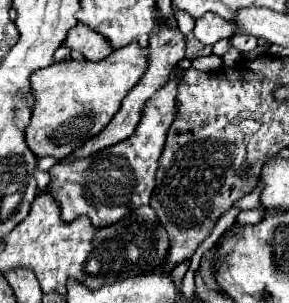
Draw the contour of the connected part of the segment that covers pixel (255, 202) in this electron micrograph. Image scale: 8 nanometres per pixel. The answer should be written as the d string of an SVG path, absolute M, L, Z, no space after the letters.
M255 187L255 191L251 191L249 195L245 195L241 201L235 203L239 209L255 209L259 207L259 187Z

